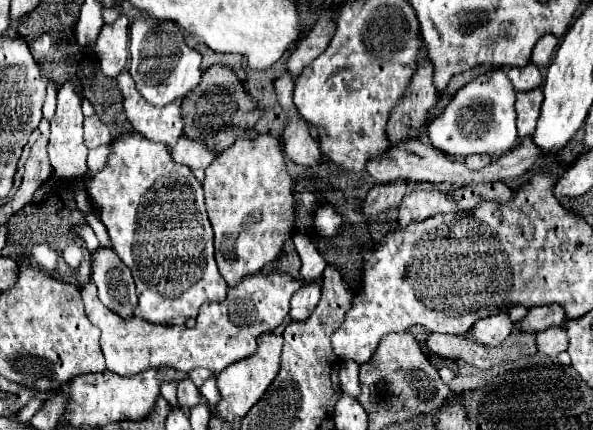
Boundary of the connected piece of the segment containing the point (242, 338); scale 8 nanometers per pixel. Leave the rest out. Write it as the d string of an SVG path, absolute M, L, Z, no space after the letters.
M254 275L242 279L236 287L229 287L222 303L204 303L200 309L200 323L196 327L168 327L154 325L140 317L120 319L104 307L97 295L97 287L89 282L82 287L82 300L88 319L102 331L100 345L106 357L106 367L120 375L134 375L158 365L170 365L188 373L196 367L220 373L230 363L250 357L256 349L256 339L276 329L288 315L290 297L300 289L300 281L288 275Z

